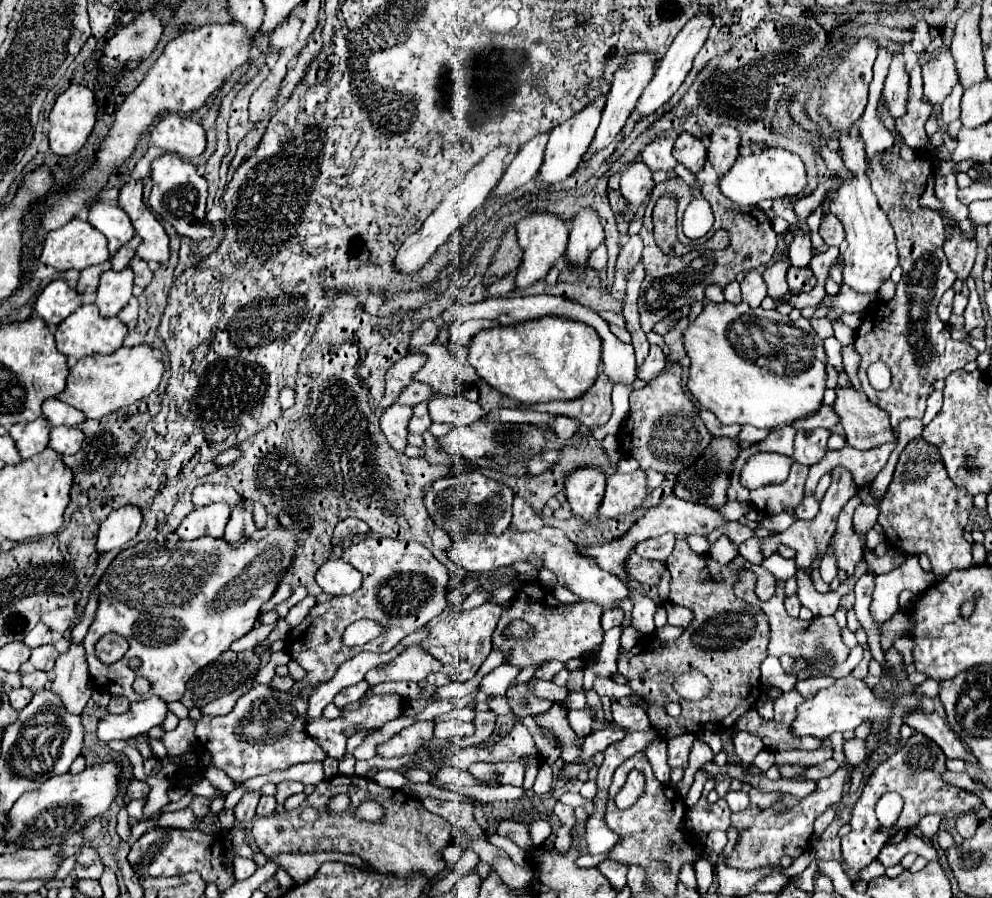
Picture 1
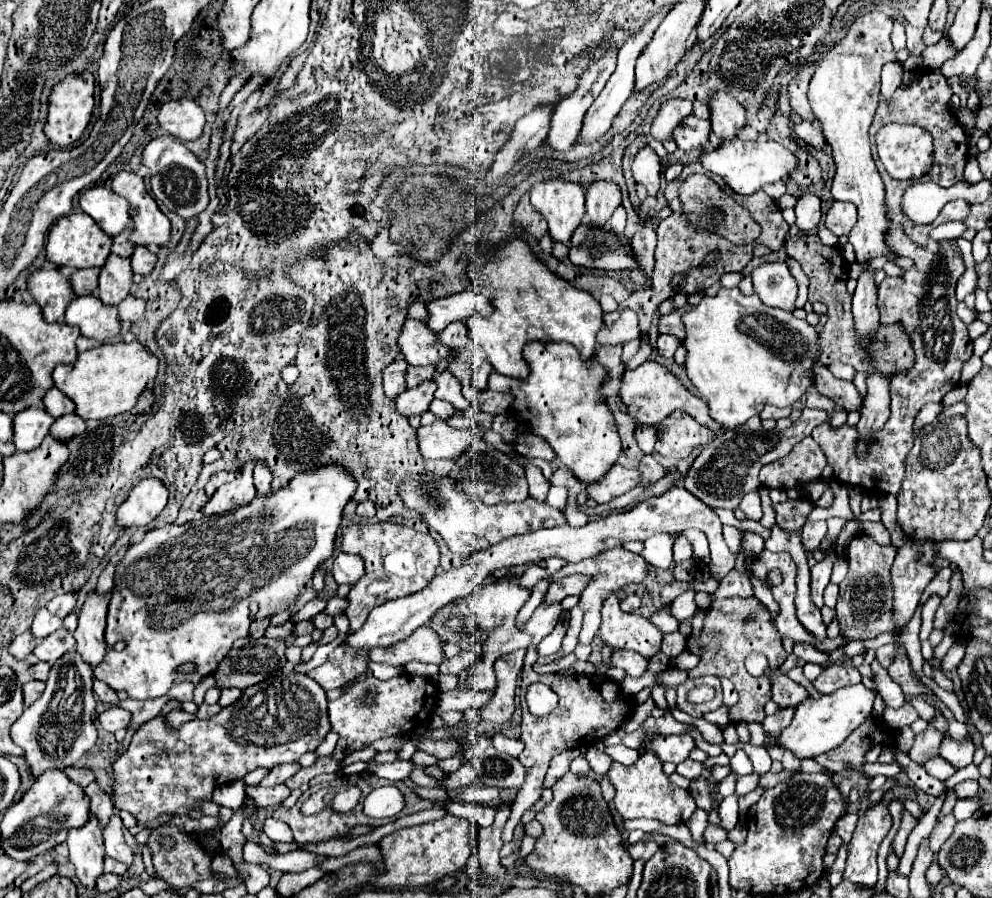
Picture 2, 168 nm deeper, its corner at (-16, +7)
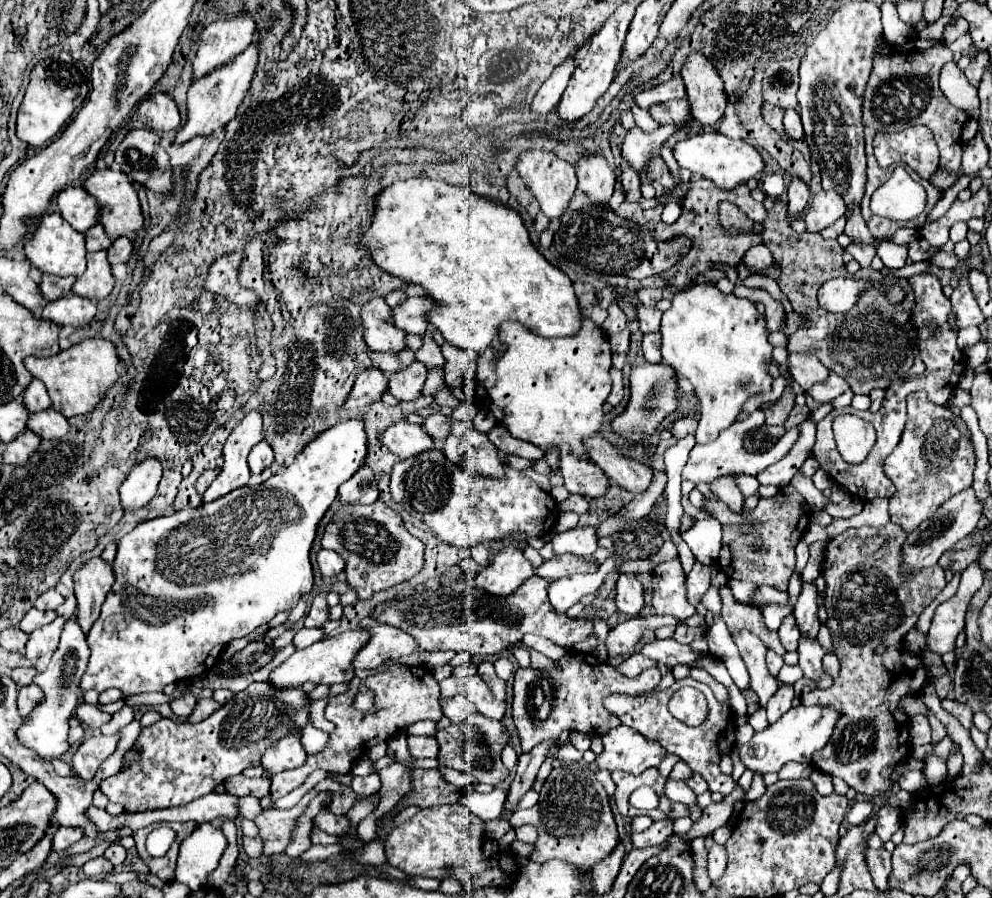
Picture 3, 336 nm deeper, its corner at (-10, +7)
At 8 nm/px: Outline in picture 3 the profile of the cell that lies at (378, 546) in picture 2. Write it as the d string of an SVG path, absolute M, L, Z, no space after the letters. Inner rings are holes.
M382 501L374 505L342 505L330 519L322 535L322 547L336 551L346 561L348 585L356 591L358 601L372 599L374 593L386 591L398 583L410 581L424 567L424 545L410 535L396 511Z

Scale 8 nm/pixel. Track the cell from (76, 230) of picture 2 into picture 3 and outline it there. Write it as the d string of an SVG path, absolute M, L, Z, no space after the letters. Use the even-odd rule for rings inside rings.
M58 211L42 215L38 229L34 231L32 239L28 239L24 245L24 253L26 253L26 259L32 265L36 265L42 273L60 275L60 277L66 277L66 275L78 277L86 271L86 237L76 229L72 229L72 225L66 219L62 219Z

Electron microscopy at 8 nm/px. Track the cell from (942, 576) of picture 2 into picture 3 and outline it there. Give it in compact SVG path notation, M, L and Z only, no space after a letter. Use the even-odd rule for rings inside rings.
M888 523L886 527L874 529L874 527L860 527L860 529L848 529L834 539L828 541L826 545L826 557L828 565L822 569L822 575L826 579L826 611L828 611L828 629L832 635L832 643L836 649L836 655L840 659L840 675L832 681L832 687L826 691L812 689L810 693L802 695L802 705L834 705L844 717L838 721L832 739L828 741L824 751L818 751L812 755L812 763L826 773L832 773L836 777L842 777L850 787L854 787L858 793L874 797L892 787L890 773L892 769L904 761L912 749L910 737L908 737L908 717L906 713L898 707L898 699L904 695L914 695L922 689L924 683L934 683L936 693L940 699L948 695L950 689L950 677L934 679L930 671L922 665L920 657L910 655L908 651L900 649L902 647L902 637L916 625L920 613L936 599L936 595L944 589L946 579L944 579L944 569L940 565L934 565L930 569L924 569L922 573L914 573L910 581L902 577L900 571L900 547L906 541L906 533L898 529L898 525ZM876 535L888 535L888 541L880 545L880 549L872 555L862 555L860 549L866 543L866 539L872 539ZM886 643L888 649L882 655L874 655L872 651L880 645Z

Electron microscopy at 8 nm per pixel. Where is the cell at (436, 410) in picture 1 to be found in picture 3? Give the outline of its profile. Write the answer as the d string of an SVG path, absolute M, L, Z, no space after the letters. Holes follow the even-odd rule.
M430 333L424 335L424 345L416 353L416 359L420 363L424 363L426 369L444 369L444 363L446 363L444 357L442 357L442 353L440 353L440 347L436 345L436 341L432 339Z

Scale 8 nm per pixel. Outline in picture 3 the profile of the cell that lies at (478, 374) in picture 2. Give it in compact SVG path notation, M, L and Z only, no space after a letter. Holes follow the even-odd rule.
M444 343L442 345L442 355L446 359L446 371L444 371L446 385L460 387L464 383L464 379L468 379L468 377L472 377L476 373L478 353L474 353L474 351L458 351L454 355L448 355L448 343Z

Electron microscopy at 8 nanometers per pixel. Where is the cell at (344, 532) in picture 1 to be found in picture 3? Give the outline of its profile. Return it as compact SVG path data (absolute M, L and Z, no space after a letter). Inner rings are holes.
M362 465L362 469L358 469L358 473L354 473L354 477L342 485L342 489L338 491L338 499L344 505L374 503L378 499L378 489L376 489L376 479L370 467Z

